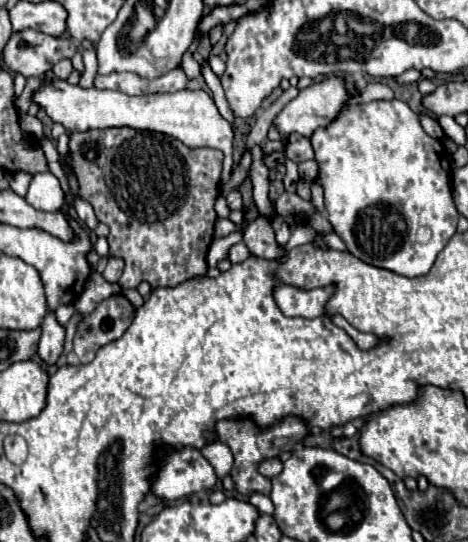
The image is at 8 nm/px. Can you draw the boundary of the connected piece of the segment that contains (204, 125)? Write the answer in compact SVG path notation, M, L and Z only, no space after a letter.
M47 81L33 93L33 103L45 109L51 121L61 123L69 133L83 133L89 129L107 127L131 127L139 131L157 131L179 139L187 147L215 147L224 154L221 185L227 183L233 167L233 129L219 115L213 99L205 91L177 91L177 93L153 93L153 95L125 95L121 91L81 89L67 81Z

